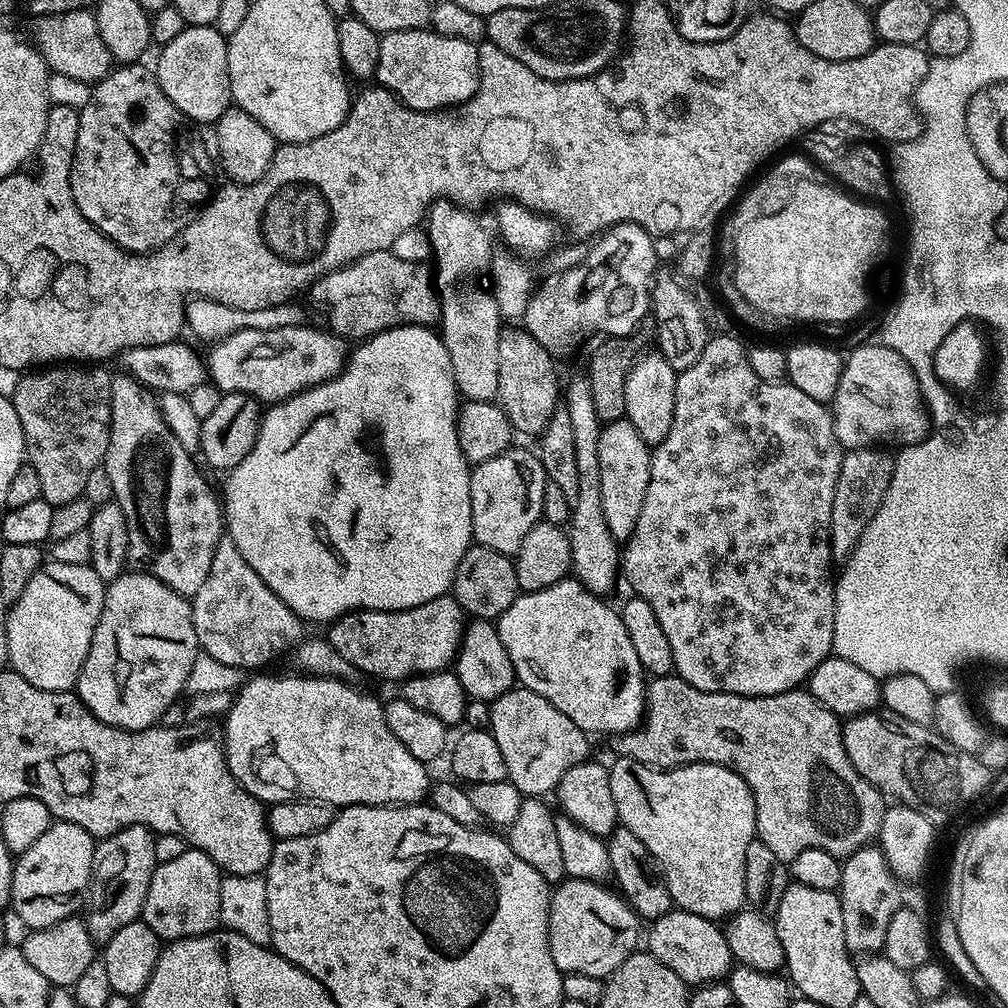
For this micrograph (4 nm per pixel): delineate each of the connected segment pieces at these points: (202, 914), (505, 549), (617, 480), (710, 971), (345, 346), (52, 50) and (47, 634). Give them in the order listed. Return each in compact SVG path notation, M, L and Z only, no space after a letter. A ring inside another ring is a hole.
M189 847L187 852L183 852L179 858L174 858L171 862L157 864L150 878L150 890L146 890L146 902L142 913L144 923L164 942L185 940L191 936L207 936L209 932L217 931L220 924L221 879L219 866L206 853L194 847Z
M509 447L507 452L475 465L470 478L473 541L510 557L515 557L522 546L522 538L530 534L535 524L541 523L542 494L546 483L539 455L516 447Z
M615 420L603 425L598 441L598 461L606 523L617 542L626 542L634 534L634 526L638 526L638 514L642 514L642 502L646 502L646 486L650 486L652 465L650 446L642 442L642 434L634 430L629 420Z
M673 910L651 921L649 928L652 929L646 932L647 951L658 958L658 962L670 966L670 970L674 970L674 974L689 986L723 981L734 967L730 946L726 946L724 928L715 920L693 912Z
M301 322L294 326L282 326L278 330L238 330L224 340L217 340L206 352L206 372L211 383L215 384L221 393L237 392L254 396L265 405L271 406L332 380L348 363L349 341L343 336L335 336L323 327L307 328L306 324Z
M76 8L72 12L38 16L31 22L33 24L30 39L55 75L78 78L83 84L94 86L112 71L114 61L110 50L106 50L102 34L98 34L95 11Z
M48 562L41 566L30 578L26 590L7 609L8 617L3 621L8 639L8 664L26 682L51 692L71 692L75 689L76 679L84 669L84 663L90 650L90 642L94 638L94 630L100 621L104 605L104 589L106 581L94 574L91 566L66 566Z

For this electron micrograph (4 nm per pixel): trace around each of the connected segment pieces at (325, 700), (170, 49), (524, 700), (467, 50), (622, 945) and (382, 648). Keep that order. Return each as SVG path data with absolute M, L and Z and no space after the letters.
M256 674L253 678L245 679L244 683L240 685L238 691L235 693L232 701L232 709L226 713L224 724L224 736L222 735L222 747L224 750L224 758L226 767L230 770L230 774L234 774L234 778L238 783L243 784L244 789L251 794L254 799L260 801L265 806L274 804L284 804L288 800L321 800L327 804L334 804L337 806L351 806L354 804L379 804L381 806L403 806L405 804L419 804L429 795L430 779L428 780L428 772L425 761L414 758L414 754L410 754L410 750L406 750L406 746L402 746L402 742L398 738L394 738L394 730L390 730L390 726L386 726L386 714L384 713L384 704L381 701L376 701L374 697L368 692L359 692L354 685L350 684L347 679L337 679L335 676L317 675L317 674L297 674L298 676L260 676L264 674Z
M194 24L185 26L182 34L174 38L174 42L163 45L159 49L160 57L154 63L156 80L160 89L170 98L170 102L180 111L185 121L197 120L200 124L215 125L218 118L233 103L232 91L230 90L230 74L228 73L228 41L215 26L206 24Z
M514 686L497 700L491 701L489 725L498 750L506 762L508 780L524 798L544 798L555 793L562 782L562 774L570 766L578 766L589 759L589 737L562 710L558 710L542 694L523 686Z
M428 28L398 30L381 35L378 46L378 70L375 83L387 92L393 92L407 108L419 112L435 112L459 106L473 96L480 85L480 50L475 44L462 38L444 37Z
M565 879L555 885L548 901L550 954L562 974L590 974L607 978L642 940L642 921L623 896L595 880Z
M445 594L430 602L422 602L422 606L397 612L348 612L327 625L326 639L357 673L366 672L380 680L403 682L410 676L445 671L456 659L465 627L464 609L455 596Z

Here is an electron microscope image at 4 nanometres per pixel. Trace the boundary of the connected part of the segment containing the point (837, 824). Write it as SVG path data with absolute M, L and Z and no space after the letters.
M675 674L653 676L646 684L646 711L640 727L632 729L631 732L619 733L615 740L617 757L630 756L633 760L648 764L652 768L667 770L680 768L683 764L702 763L726 766L737 772L750 786L752 796L756 799L757 837L762 842L766 842L766 846L770 846L772 853L782 861L791 862L794 858L798 858L798 854L802 854L802 850L826 850L835 856L847 858L855 854L858 849L871 845L879 837L886 811L886 797L870 781L862 778L862 774L858 774L858 770L854 770L854 762L850 762L850 754L846 754L841 717L826 710L826 706L819 704L807 690L793 690L773 696L739 696L729 692L703 692L690 686L690 682L686 682L681 676Z

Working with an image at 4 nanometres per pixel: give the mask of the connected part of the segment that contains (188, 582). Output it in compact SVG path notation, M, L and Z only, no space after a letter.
M127 374L117 375L112 382L110 406L112 429L103 466L113 484L114 502L126 514L130 534L127 567L150 574L179 596L191 598L210 574L211 559L222 531L221 501L217 493L212 493L207 478L196 469L193 453L182 450L182 442L170 434L157 397L145 385Z

